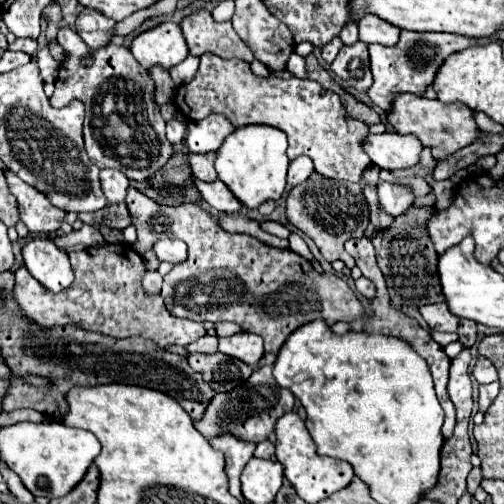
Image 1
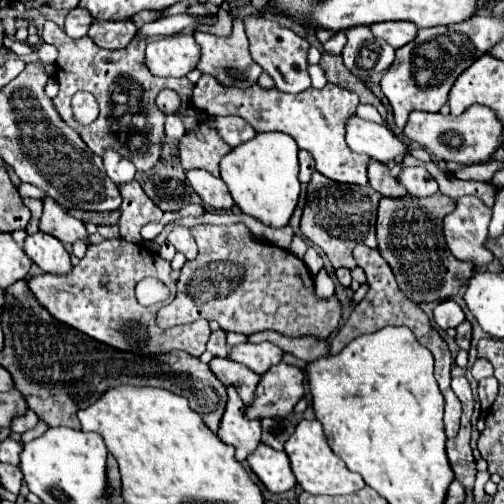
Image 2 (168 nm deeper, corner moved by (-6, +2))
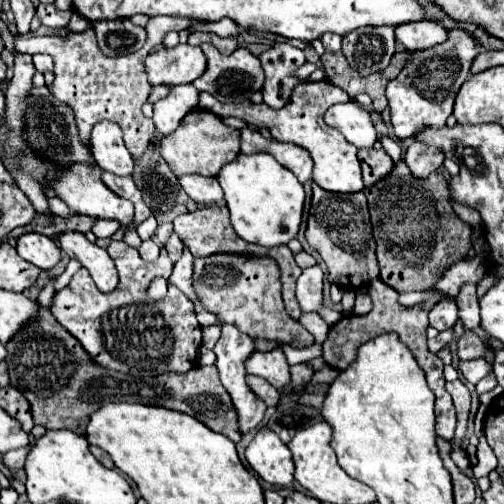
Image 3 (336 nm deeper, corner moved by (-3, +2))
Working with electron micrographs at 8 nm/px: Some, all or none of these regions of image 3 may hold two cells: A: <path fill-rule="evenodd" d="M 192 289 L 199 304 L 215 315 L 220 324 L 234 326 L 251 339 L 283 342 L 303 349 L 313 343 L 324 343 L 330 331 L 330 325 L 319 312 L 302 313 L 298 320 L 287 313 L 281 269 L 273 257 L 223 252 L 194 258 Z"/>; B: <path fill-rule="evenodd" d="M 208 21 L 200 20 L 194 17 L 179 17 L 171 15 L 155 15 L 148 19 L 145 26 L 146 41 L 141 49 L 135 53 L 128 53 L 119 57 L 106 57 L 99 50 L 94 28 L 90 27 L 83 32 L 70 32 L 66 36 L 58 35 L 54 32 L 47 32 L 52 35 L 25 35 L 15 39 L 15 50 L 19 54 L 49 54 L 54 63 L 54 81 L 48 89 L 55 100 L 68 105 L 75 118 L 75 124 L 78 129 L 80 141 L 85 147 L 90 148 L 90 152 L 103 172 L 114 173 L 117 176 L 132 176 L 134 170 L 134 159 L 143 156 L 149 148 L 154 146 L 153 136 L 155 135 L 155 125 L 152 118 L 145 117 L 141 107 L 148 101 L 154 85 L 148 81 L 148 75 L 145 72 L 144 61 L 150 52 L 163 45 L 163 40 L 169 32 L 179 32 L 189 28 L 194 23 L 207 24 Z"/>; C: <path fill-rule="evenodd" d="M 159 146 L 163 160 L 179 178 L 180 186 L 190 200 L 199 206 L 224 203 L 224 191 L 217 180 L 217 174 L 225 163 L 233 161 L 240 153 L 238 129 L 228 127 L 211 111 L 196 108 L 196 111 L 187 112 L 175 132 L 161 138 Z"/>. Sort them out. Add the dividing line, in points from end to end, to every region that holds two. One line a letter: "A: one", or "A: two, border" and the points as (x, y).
A: two, border (298, 319), (300, 324), (314, 338), (315, 342)
B: two, border (90, 147), (92, 128), (101, 119), (109, 119), (120, 129), (123, 144), (134, 158)
C: two, border (216, 176), (189, 173), (183, 174), (179, 178)

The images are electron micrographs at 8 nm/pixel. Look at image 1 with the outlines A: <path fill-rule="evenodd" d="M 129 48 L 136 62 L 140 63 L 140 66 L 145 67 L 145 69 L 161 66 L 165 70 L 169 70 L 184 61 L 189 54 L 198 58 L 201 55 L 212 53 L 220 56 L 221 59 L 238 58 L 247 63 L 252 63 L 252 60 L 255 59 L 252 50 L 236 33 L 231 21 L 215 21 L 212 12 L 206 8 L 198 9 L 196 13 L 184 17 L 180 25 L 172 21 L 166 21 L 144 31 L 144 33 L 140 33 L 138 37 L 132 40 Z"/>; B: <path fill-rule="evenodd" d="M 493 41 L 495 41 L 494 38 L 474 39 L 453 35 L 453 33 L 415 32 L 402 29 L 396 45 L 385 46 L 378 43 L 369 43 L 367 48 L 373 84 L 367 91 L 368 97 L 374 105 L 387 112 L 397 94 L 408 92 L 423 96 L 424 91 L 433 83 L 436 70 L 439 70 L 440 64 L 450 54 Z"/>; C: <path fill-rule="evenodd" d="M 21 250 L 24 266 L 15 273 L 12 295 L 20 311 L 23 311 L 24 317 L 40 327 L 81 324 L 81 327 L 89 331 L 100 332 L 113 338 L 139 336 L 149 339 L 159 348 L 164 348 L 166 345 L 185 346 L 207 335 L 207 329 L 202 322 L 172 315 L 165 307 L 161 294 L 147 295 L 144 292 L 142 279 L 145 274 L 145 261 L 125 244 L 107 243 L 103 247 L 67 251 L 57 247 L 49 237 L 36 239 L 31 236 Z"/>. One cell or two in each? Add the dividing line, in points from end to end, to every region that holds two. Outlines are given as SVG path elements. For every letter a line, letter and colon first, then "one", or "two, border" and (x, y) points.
A: two, border (180, 25), (179, 27), (189, 53)
B: one
C: two, border (68, 251), (74, 278), (68, 286), (57, 292), (43, 286), (24, 265)

